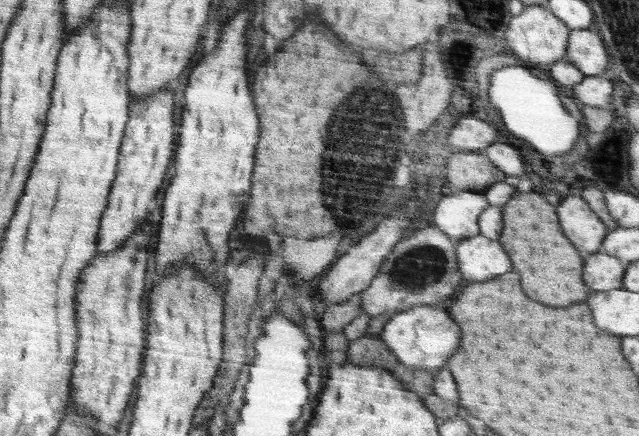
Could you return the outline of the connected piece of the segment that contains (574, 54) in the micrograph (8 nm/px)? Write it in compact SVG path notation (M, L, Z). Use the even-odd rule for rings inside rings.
M588 29L572 30L567 43L567 53L564 59L588 76L598 76L608 65L608 51L602 43L602 37L594 35Z

